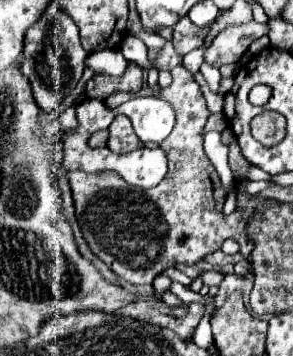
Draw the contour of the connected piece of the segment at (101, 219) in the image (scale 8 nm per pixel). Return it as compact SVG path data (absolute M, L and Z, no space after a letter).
M176 66L168 88L152 92L144 86L136 96L160 96L176 112L174 130L160 144L168 154L168 174L156 188L142 190L130 186L114 172L70 172L68 182L78 214L76 218L90 250L118 278L130 284L152 284L154 276L170 266L180 262L194 264L219 249L226 238L234 238L240 246L240 254L248 256L252 252L252 242L246 236L246 220L254 208L248 206L246 210L234 210L234 214L222 216L226 194L202 146L202 128L210 112L198 82L184 66Z

